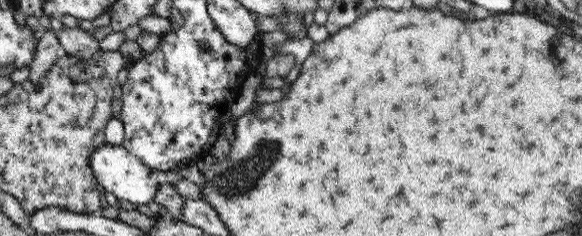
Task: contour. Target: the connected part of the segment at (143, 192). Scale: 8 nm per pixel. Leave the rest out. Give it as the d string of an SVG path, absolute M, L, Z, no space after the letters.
M103 144L90 155L89 163L96 181L104 187L106 192L112 192L119 200L128 200L137 205L148 204L153 200L160 184L168 183L174 186L178 180L184 180L177 172L160 172L148 168L137 156L128 152L120 145Z

